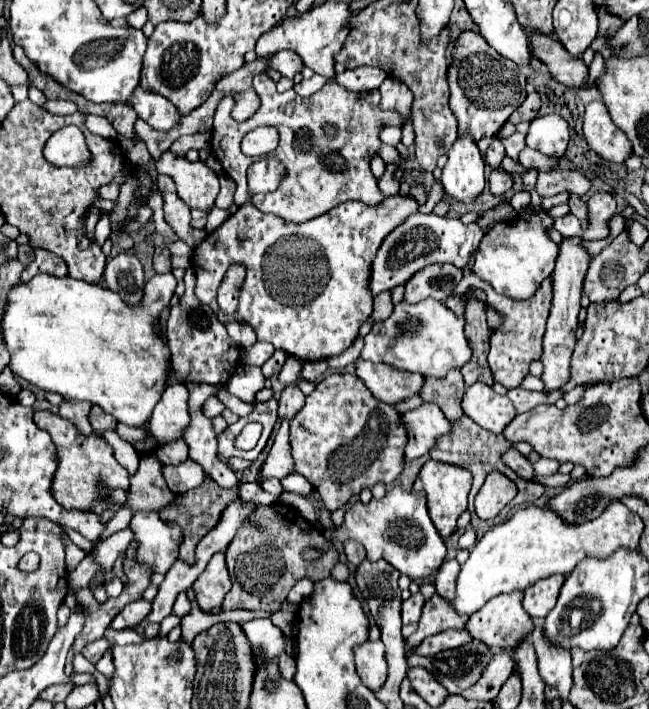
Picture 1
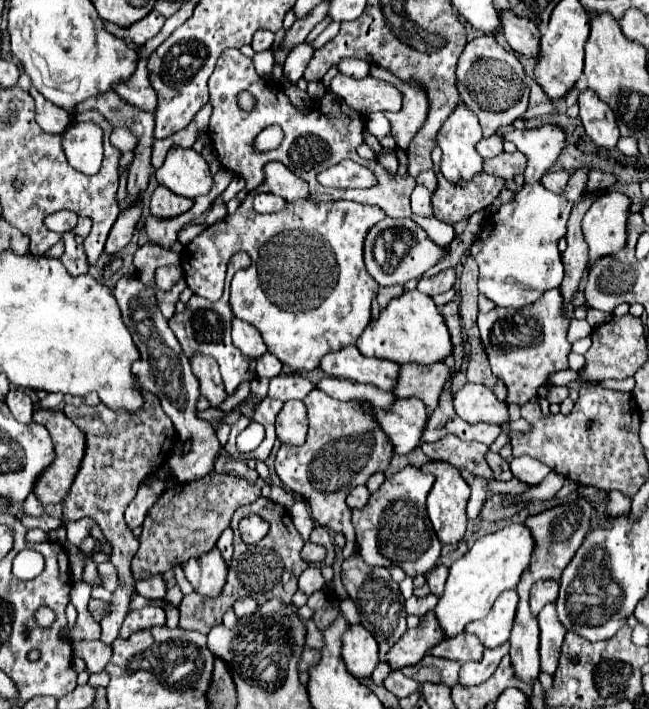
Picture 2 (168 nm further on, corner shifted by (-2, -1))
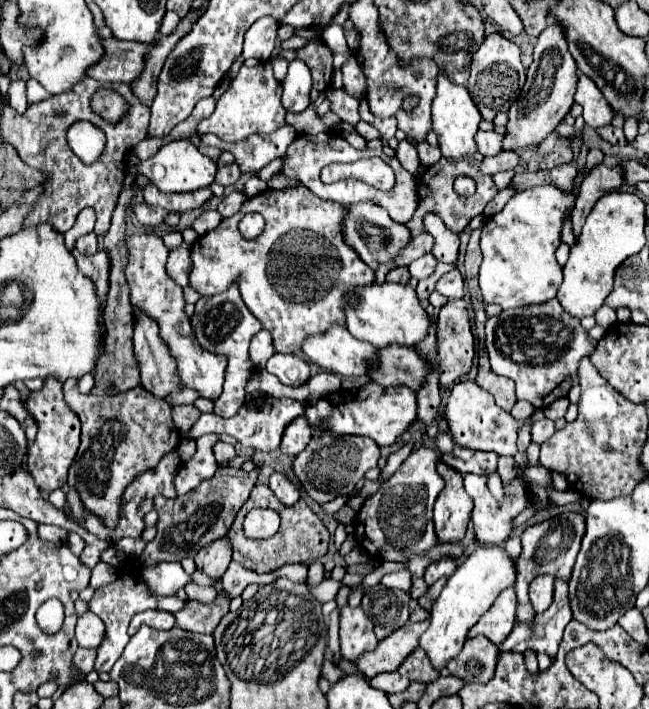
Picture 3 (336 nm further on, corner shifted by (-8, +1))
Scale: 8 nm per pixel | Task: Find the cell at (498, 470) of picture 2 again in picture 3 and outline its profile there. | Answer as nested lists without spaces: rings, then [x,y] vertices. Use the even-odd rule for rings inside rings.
[[[454,447],[450,453],[444,453],[442,463],[456,469],[458,473],[478,473],[478,475],[490,475],[496,471],[498,455],[488,451],[464,451],[462,447]]]

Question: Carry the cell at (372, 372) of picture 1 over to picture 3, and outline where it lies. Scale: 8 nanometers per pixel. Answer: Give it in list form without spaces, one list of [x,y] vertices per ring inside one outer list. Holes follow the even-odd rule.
[[[334,323],[328,331],[306,337],[302,343],[302,353],[310,363],[316,363],[328,373],[362,377],[368,373],[368,361],[376,355],[376,347],[364,343],[352,335],[344,325]]]

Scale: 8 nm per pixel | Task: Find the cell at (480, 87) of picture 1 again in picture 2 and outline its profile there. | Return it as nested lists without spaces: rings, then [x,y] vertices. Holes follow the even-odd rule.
[[[492,35],[478,37],[464,47],[458,59],[456,79],[460,99],[480,119],[480,125],[484,127],[484,137],[492,137],[498,133],[500,127],[512,125],[528,107],[526,73],[520,61],[502,45],[498,45]]]

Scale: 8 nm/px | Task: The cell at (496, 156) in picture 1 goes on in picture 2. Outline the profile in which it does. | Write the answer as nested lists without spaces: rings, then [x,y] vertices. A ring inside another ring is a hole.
[[[486,137],[478,143],[478,153],[484,159],[492,159],[502,153],[502,137]]]

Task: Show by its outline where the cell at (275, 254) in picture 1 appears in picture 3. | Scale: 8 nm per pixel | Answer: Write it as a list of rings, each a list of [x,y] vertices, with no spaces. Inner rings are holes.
[[[300,185],[296,189],[288,189],[288,191],[264,191],[252,199],[248,199],[244,203],[244,207],[234,215],[234,217],[228,217],[224,219],[212,233],[206,233],[204,237],[196,239],[196,243],[192,245],[192,271],[188,275],[188,285],[192,289],[196,289],[200,295],[218,295],[222,291],[226,291],[230,285],[238,283],[238,291],[242,289],[242,299],[246,303],[246,307],[252,311],[252,315],[256,315],[256,319],[260,319],[262,327],[272,335],[274,339],[274,349],[278,353],[300,353],[300,343],[304,339],[304,335],[316,335],[320,331],[326,331],[332,323],[344,323],[344,311],[340,311],[340,303],[344,303],[344,291],[348,291],[348,287],[356,287],[356,283],[372,283],[374,281],[374,275],[372,275],[372,269],[366,267],[366,263],[362,263],[362,259],[342,241],[342,235],[340,235],[340,223],[344,219],[344,207],[334,203],[334,201],[322,201],[320,197],[312,195],[312,191],[308,191],[308,187]],[[244,211],[256,211],[264,217],[266,225],[264,225],[264,231],[256,237],[256,239],[244,239],[240,237],[240,231],[238,231],[238,221],[240,217],[244,215]]]

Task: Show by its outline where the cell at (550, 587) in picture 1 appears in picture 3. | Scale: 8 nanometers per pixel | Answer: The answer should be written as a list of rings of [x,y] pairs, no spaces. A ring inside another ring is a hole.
[[[538,575],[530,583],[530,603],[536,613],[542,613],[548,609],[554,597],[554,577],[552,575]]]

